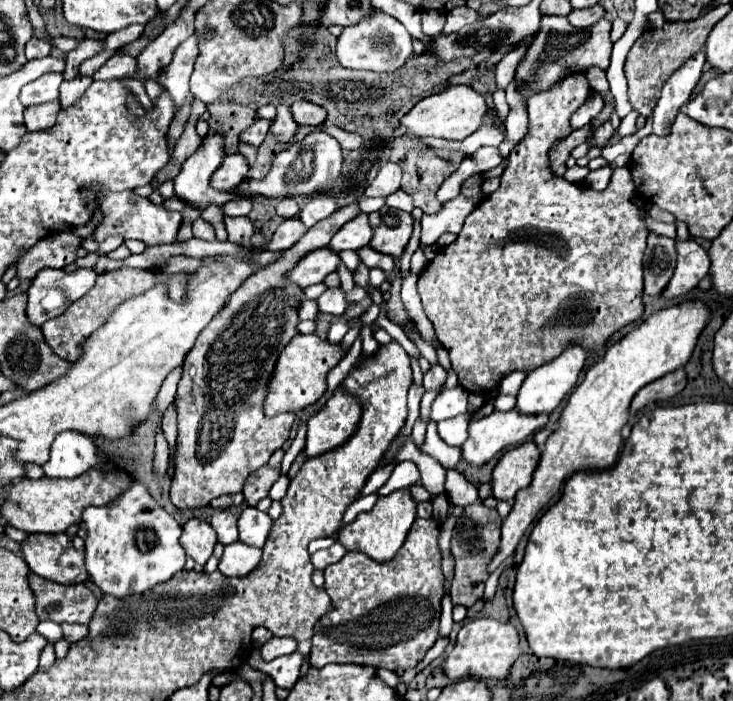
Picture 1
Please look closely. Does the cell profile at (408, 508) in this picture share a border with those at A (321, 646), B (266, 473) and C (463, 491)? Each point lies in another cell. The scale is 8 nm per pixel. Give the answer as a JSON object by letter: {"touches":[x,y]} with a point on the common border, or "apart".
{"A":{"touches":[393,556]},"B":"apart","C":"apart"}

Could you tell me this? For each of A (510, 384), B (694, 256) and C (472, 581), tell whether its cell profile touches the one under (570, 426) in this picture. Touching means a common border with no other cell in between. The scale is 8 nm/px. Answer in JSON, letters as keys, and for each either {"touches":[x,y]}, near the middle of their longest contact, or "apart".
{"A":"apart","B":{"touches":[681,298]},"C":{"touches":[498,547]}}

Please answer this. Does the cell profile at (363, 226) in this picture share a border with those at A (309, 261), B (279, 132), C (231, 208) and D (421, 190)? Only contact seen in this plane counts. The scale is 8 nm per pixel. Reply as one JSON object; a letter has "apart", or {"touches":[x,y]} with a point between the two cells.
{"A":{"touches":[333,250]},"B":"apart","C":"apart","D":"apart"}

